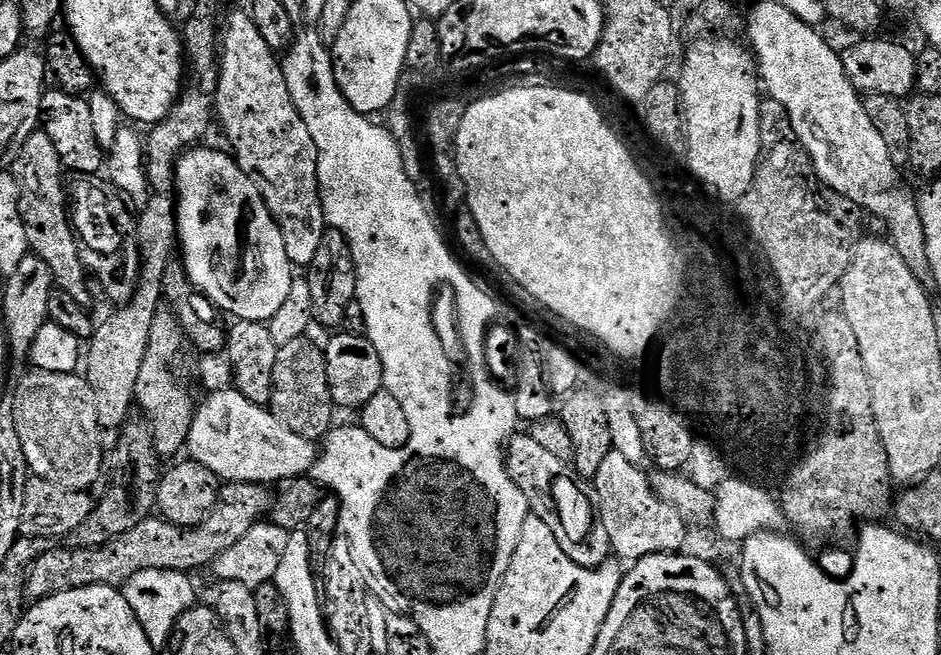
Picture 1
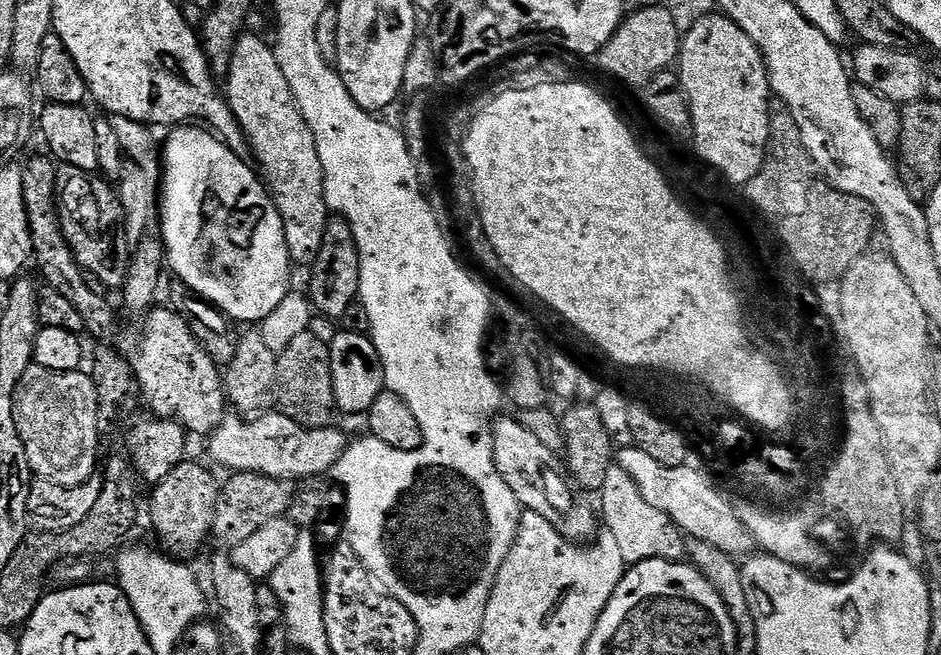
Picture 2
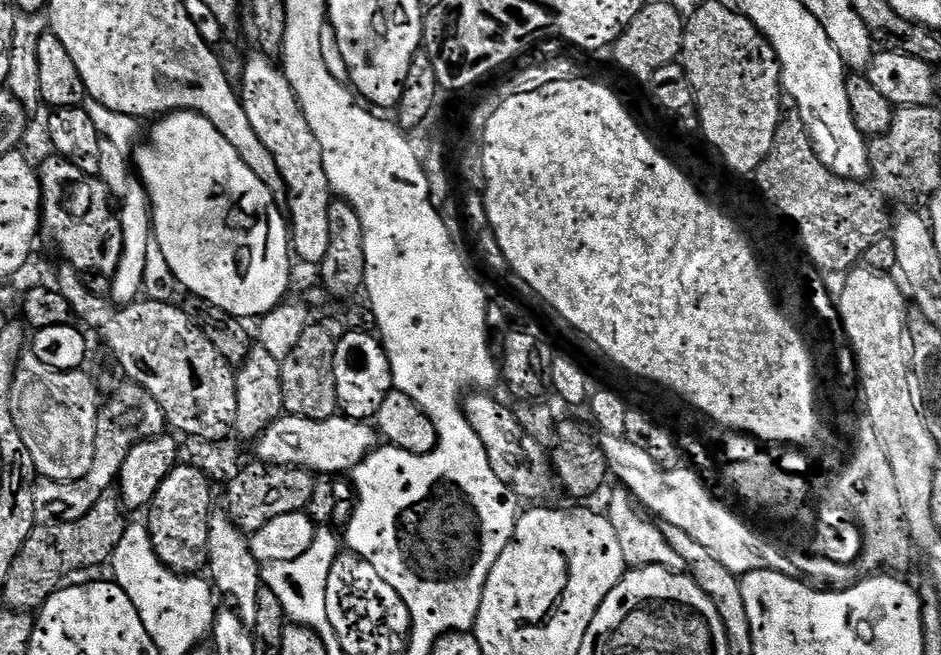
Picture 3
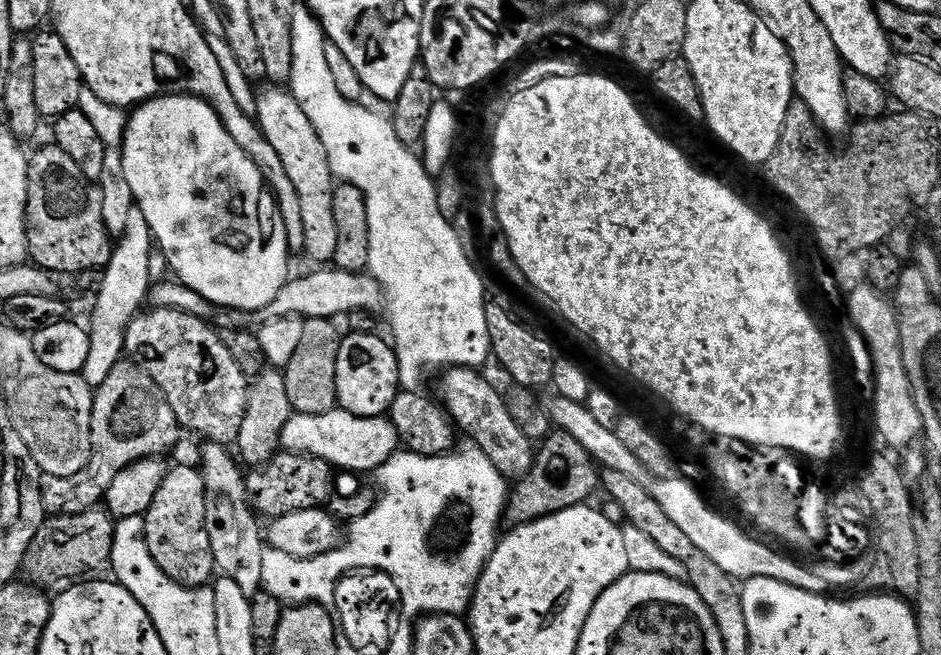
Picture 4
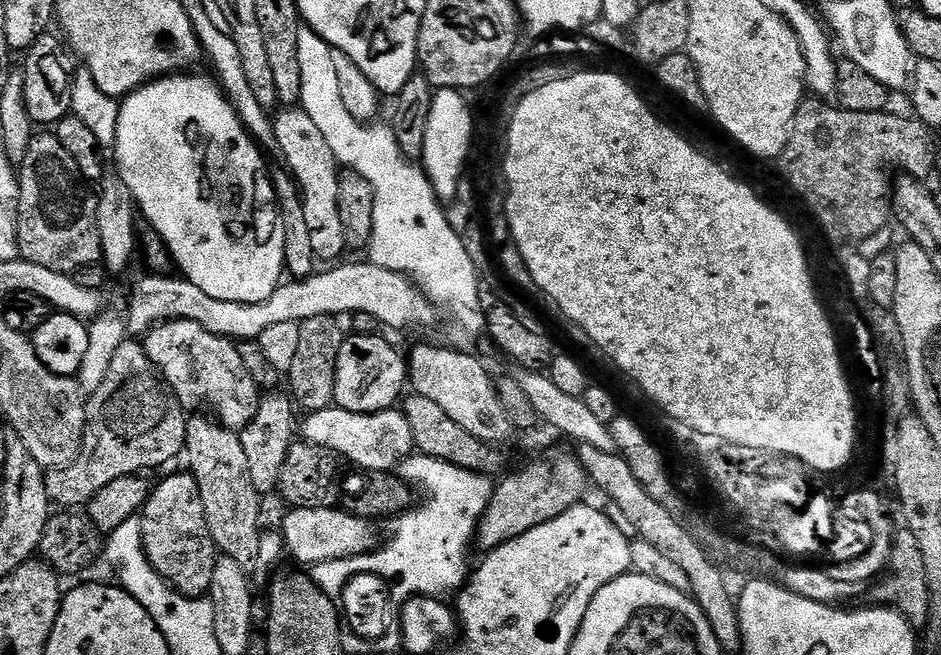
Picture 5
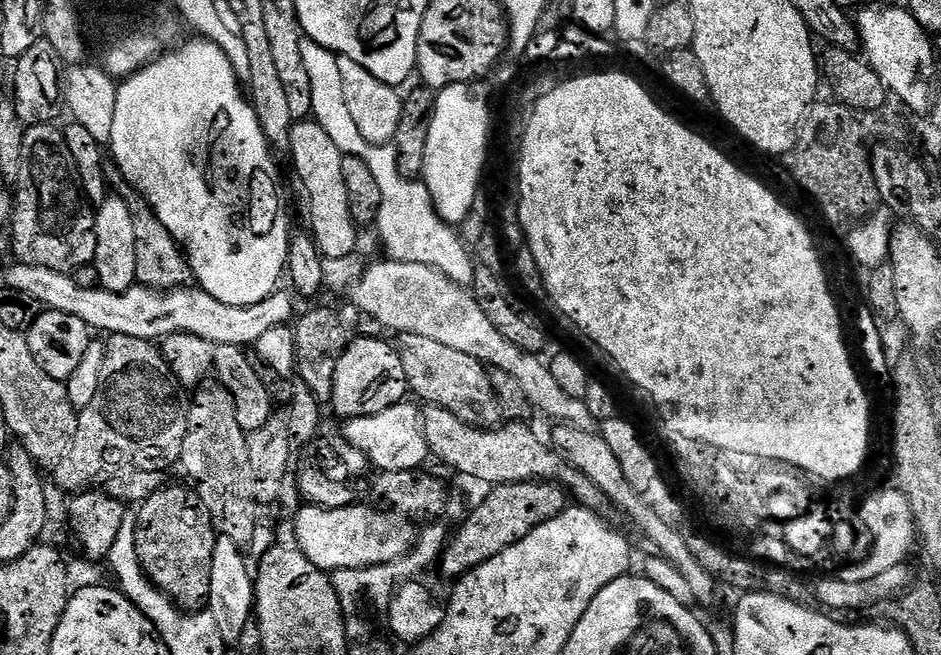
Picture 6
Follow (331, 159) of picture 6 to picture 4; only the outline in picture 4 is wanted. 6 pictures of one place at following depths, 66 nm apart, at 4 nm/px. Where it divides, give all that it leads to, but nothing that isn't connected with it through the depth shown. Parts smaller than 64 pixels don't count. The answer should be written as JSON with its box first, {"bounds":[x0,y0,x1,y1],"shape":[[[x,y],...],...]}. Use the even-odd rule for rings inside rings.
{"bounds":[255,86,338,264],"shape":[[[268,86],[268,89],[257,95],[257,114],[255,121],[266,134],[270,146],[282,158],[282,166],[286,166],[286,175],[298,189],[298,198],[302,205],[302,227],[306,233],[305,255],[316,262],[326,264],[335,258],[338,242],[329,239],[322,242],[323,236],[333,238],[337,233],[334,222],[334,177],[330,170],[330,162],[326,154],[326,146],[322,146],[322,138],[318,138],[318,130],[310,126],[310,118],[306,118],[306,110],[293,98],[291,91],[284,86]]]}

